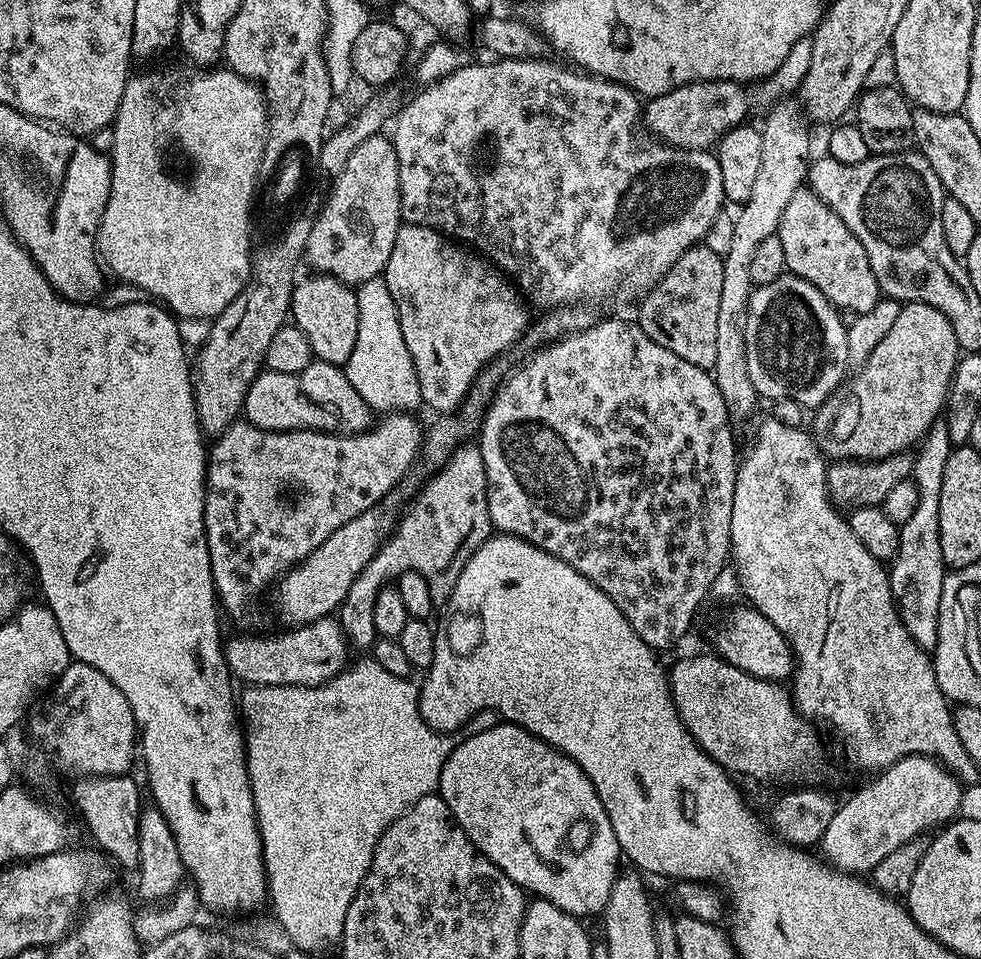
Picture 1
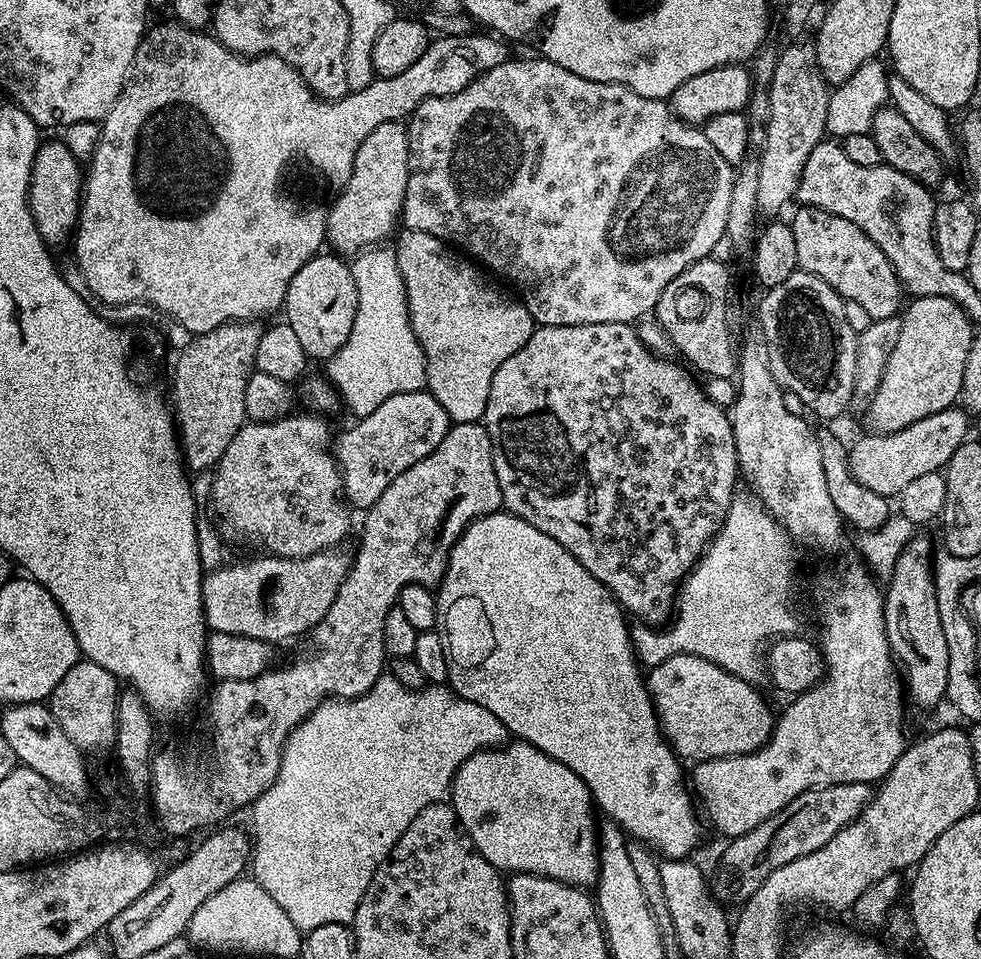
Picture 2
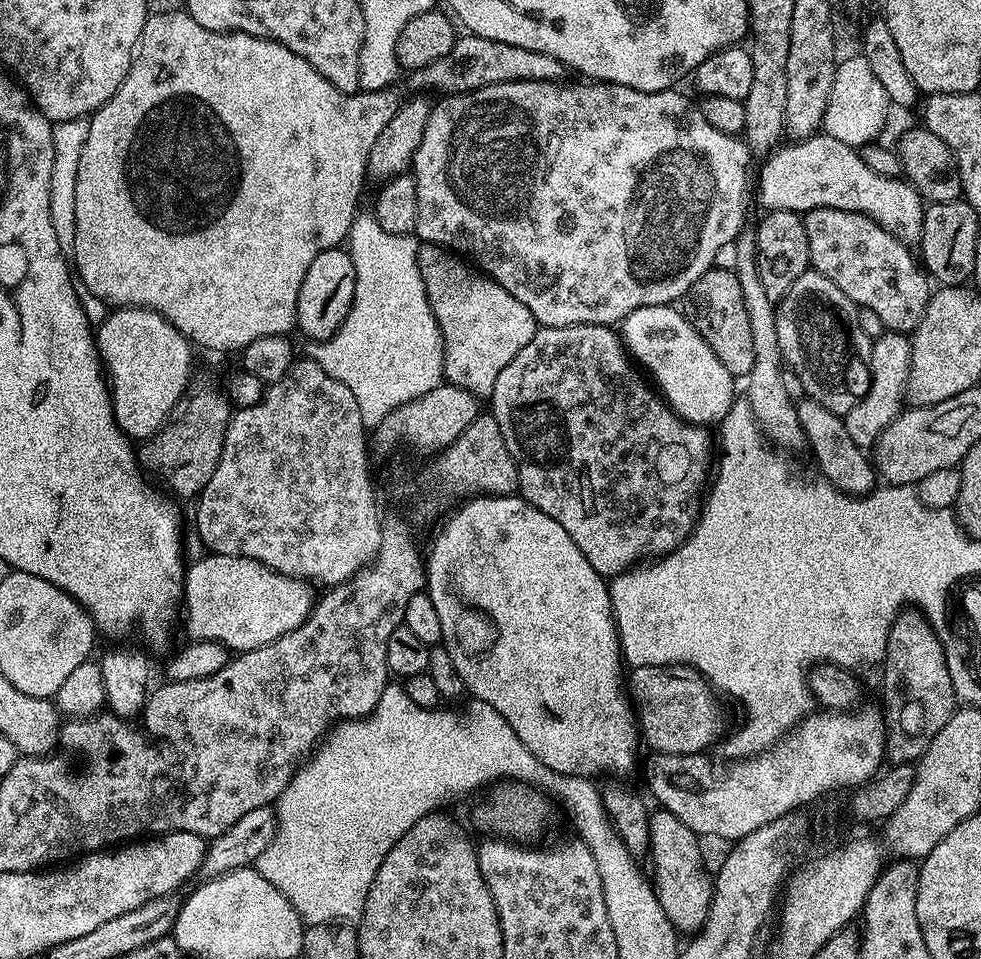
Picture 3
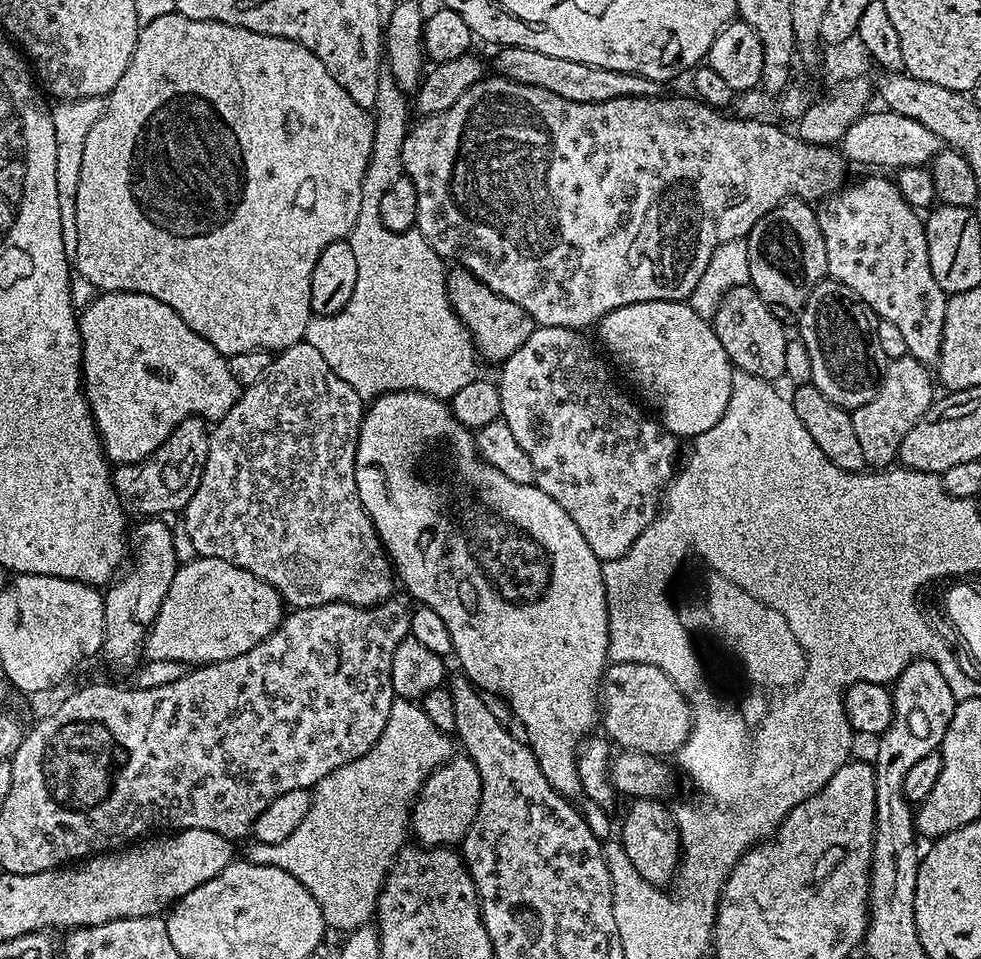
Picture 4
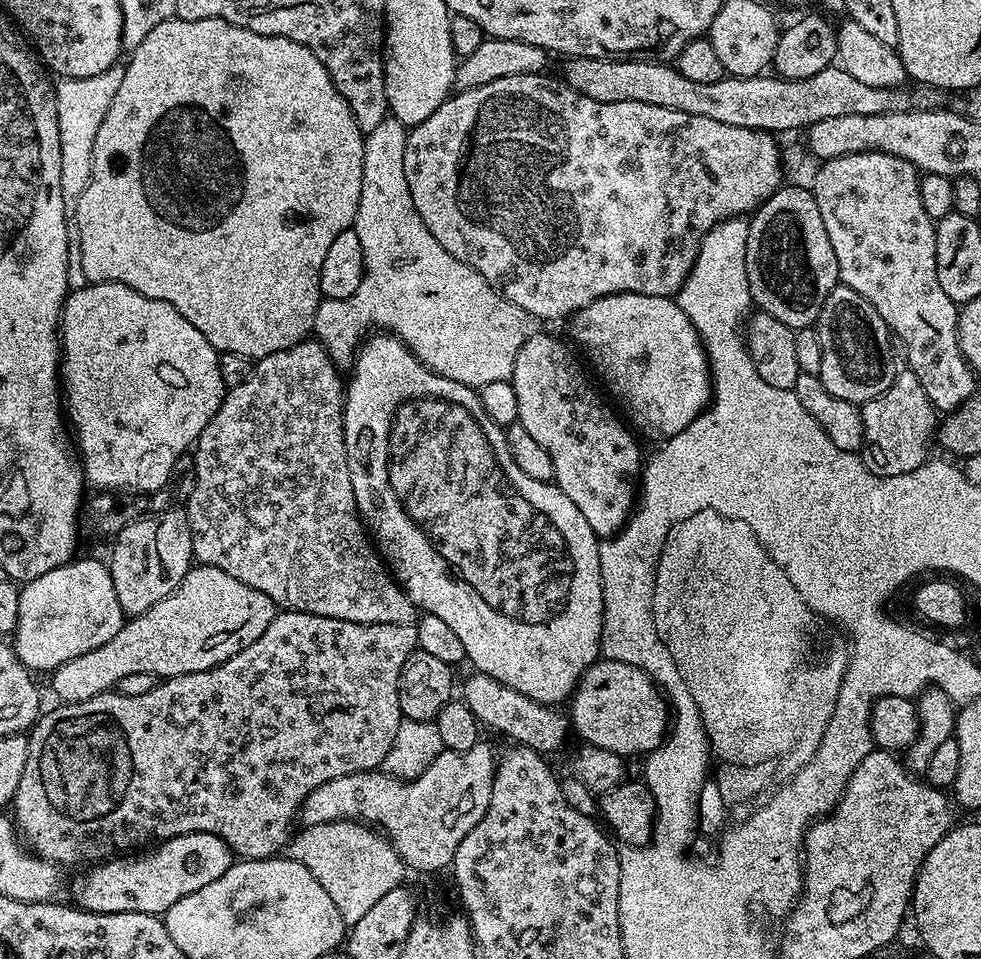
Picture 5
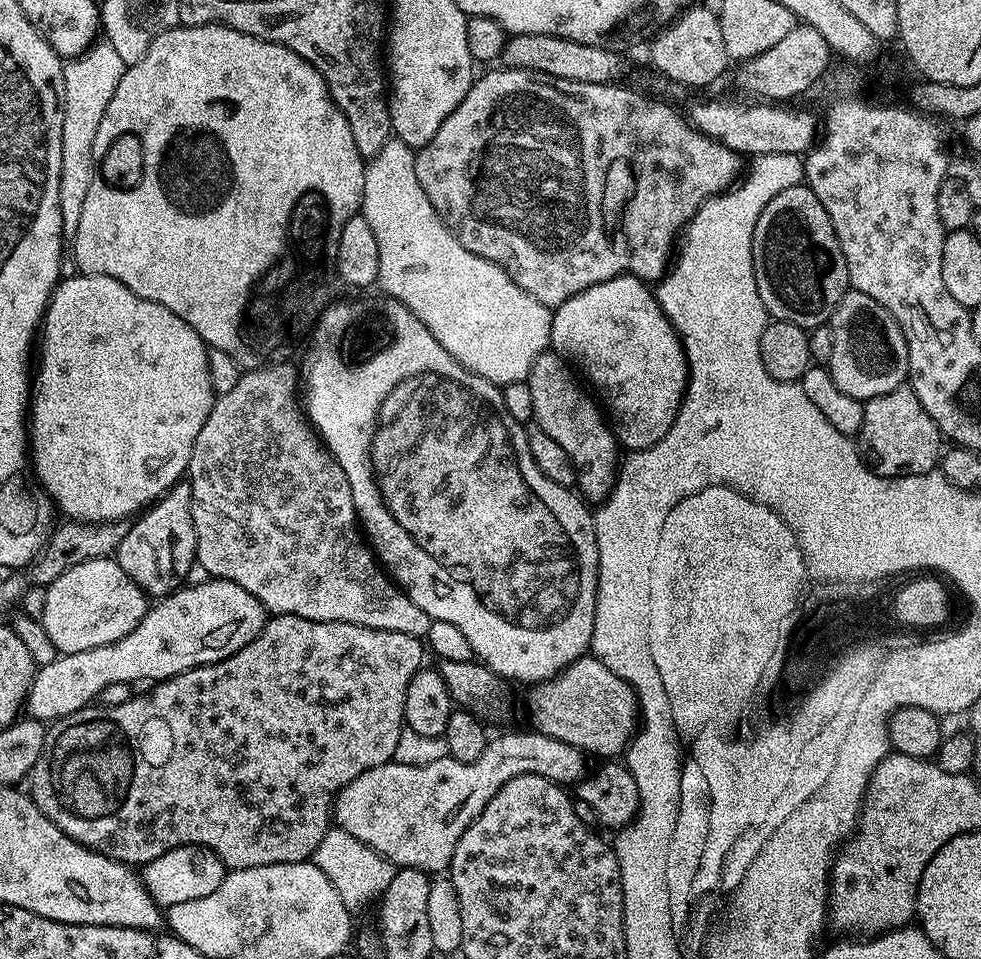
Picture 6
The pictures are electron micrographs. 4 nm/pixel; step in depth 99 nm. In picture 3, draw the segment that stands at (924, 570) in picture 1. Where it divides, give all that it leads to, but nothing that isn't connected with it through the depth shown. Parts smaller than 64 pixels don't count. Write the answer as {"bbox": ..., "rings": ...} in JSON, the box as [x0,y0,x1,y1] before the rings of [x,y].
{"bbox":[882,610,958,762],"rings":[[[904,610],[892,621],[888,630],[888,645],[882,661],[884,668],[884,751],[892,762],[916,762],[928,749],[934,734],[946,726],[958,707],[954,682],[950,682],[950,666],[938,634],[928,625],[928,619],[919,610]]]}

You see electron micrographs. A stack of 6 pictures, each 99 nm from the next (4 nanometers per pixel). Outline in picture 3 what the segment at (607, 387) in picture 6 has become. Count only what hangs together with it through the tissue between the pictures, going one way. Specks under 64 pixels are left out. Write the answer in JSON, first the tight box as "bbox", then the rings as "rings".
{"bbox":[618,304,737,425],"rings":[[[670,304],[642,306],[623,320],[618,335],[629,357],[651,377],[665,404],[672,411],[688,424],[719,425],[737,399],[737,381],[730,370],[718,362],[718,356],[698,334],[691,319],[678,309]]]}

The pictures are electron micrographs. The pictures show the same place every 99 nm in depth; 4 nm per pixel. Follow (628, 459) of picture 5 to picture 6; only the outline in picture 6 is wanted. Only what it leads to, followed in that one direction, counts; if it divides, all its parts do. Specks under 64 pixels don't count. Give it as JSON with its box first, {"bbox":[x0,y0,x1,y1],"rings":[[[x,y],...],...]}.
{"bbox":[526,350,618,502],"rings":[[[551,350],[534,361],[526,381],[534,398],[532,420],[542,430],[546,430],[546,434],[550,434],[550,438],[554,438],[554,442],[558,442],[558,446],[566,450],[566,454],[570,454],[570,462],[576,471],[575,487],[582,493],[583,499],[588,502],[603,502],[616,485],[618,441],[597,401],[576,385],[577,377],[574,372],[572,377],[571,371],[573,369],[566,361]]]}

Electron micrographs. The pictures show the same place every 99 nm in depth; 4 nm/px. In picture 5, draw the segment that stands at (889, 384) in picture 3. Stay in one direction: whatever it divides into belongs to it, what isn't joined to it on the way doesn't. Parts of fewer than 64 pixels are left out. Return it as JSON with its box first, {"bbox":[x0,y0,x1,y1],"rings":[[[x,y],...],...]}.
{"bbox":[860,370,938,476],"rings":[[[910,370],[897,371],[892,385],[878,398],[868,400],[860,409],[864,427],[862,459],[869,472],[879,476],[906,474],[929,459],[928,439],[938,428],[936,408],[926,398],[918,374]]]}

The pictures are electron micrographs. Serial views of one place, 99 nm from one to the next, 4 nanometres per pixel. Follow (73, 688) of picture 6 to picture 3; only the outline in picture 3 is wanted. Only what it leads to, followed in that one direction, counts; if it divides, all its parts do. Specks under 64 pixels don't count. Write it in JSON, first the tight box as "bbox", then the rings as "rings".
{"bbox":[182,554,314,653],"rings":[[[204,554],[201,560],[187,565],[184,573],[184,594],[182,597],[182,620],[188,627],[189,637],[195,640],[209,640],[220,643],[233,653],[249,652],[258,646],[266,646],[274,642],[274,638],[282,638],[282,634],[290,634],[306,618],[312,615],[314,603],[313,585],[307,580],[295,580],[289,576],[278,574],[250,558],[241,556],[217,556]]]}

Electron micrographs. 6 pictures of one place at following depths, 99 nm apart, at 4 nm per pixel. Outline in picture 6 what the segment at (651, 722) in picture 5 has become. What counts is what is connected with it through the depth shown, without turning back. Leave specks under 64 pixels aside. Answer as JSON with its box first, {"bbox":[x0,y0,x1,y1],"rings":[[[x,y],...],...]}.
{"bbox":[527,654,638,757],"rings":[[[591,654],[580,656],[560,675],[531,685],[527,692],[531,727],[550,738],[558,738],[558,742],[580,749],[589,757],[619,757],[616,755],[627,749],[638,731],[636,691],[618,678],[614,670],[606,670],[606,666]]]}

